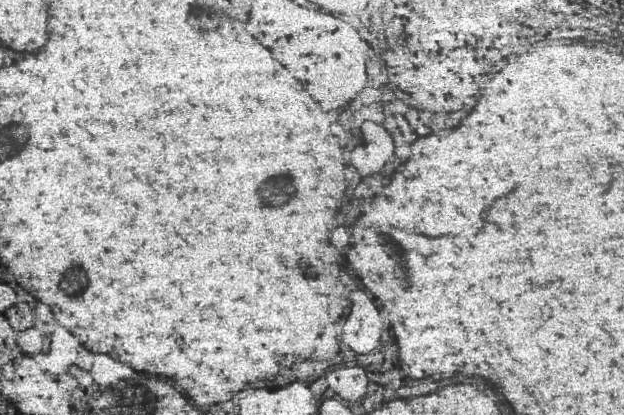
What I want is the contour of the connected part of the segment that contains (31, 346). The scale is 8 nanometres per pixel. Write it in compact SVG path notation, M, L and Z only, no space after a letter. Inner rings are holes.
M30 327L30 329L22 331L22 333L18 333L16 343L18 343L28 355L36 355L38 349L40 349L40 345L42 345L42 329Z

